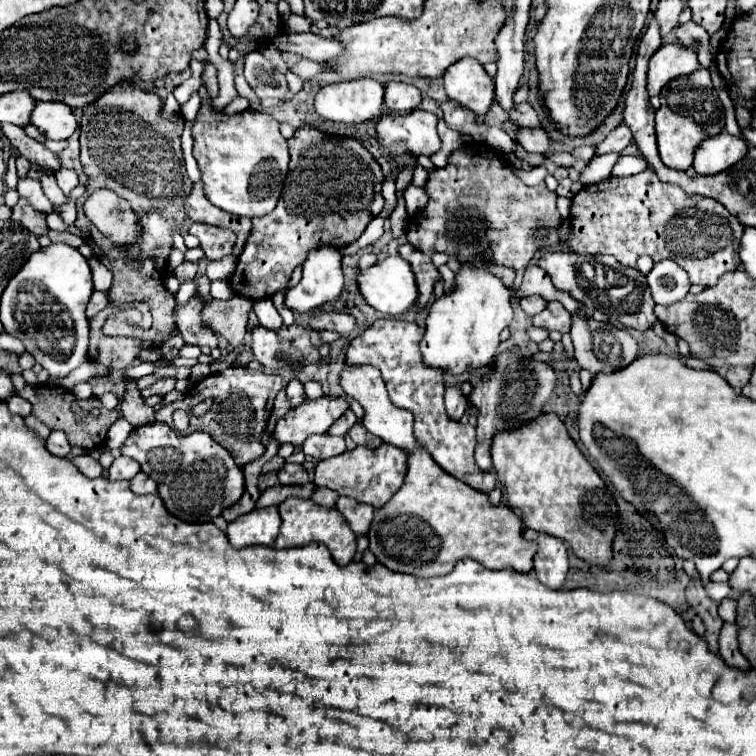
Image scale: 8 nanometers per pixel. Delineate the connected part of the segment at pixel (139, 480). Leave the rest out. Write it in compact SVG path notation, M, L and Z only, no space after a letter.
M138 473L132 481L130 481L130 485L132 485L132 491L136 493L136 495L146 495L146 493L156 493L156 489L158 489L158 485L156 485L156 481L152 481L146 473Z

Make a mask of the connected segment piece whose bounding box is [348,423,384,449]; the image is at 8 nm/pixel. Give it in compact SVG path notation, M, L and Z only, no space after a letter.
M356 423L356 425L350 429L348 435L352 437L352 441L354 441L356 445L364 445L364 447L372 447L372 449L374 449L374 447L380 447L380 445L384 443L380 437L374 437L372 433L368 433L362 423Z

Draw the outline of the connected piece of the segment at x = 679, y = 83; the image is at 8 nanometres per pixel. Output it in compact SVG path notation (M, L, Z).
M698 69L688 77L670 81L660 93L660 109L656 111L656 137L660 157L666 167L686 171L692 167L694 149L710 135L718 135L724 129L724 107L712 87L710 71Z

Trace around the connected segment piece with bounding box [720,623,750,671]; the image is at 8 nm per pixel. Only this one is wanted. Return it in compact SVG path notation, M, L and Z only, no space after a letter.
M724 625L720 631L720 657L724 659L724 663L728 667L734 669L744 669L750 671L750 665L746 661L746 657L740 653L738 649L738 633L736 633L736 625Z

